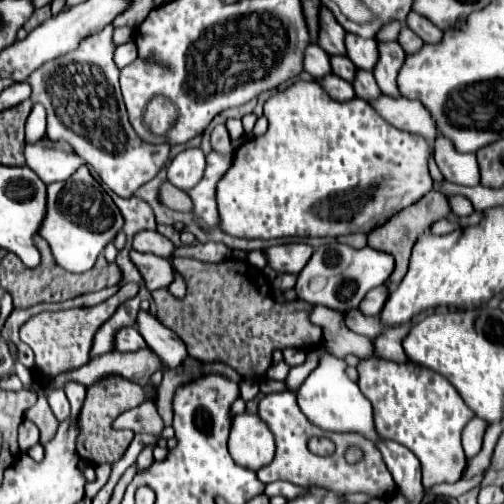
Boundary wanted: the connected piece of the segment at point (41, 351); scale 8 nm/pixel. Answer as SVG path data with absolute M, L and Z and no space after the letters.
M124 283L116 295L112 295L108 301L98 303L94 307L82 307L82 309L66 309L66 311L42 311L38 315L32 315L22 327L20 327L20 339L34 351L36 355L36 371L40 371L42 379L54 379L56 375L78 369L90 361L90 349L96 331L114 315L114 311L128 299L138 295L138 283Z

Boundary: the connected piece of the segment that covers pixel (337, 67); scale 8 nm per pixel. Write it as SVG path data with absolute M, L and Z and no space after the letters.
M332 57L332 71L334 71L334 75L352 83L356 79L358 69L354 67L354 63L350 63L348 57Z

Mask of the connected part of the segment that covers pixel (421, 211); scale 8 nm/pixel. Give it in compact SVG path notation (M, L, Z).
M430 191L430 195L426 195L426 199L422 199L422 203L416 203L414 207L408 207L406 211L400 211L398 215L394 215L394 219L390 219L386 225L374 229L370 235L368 235L368 245L378 249L378 251L384 251L384 253L390 253L394 259L396 259L396 269L394 273L388 277L386 281L386 287L388 291L396 289L400 285L400 281L404 279L406 271L408 271L408 261L410 261L410 253L412 253L412 247L414 243L418 241L420 235L424 235L426 231L430 231L430 227L440 221L440 219L446 219L450 215L450 203L448 199L438 193L438 191Z

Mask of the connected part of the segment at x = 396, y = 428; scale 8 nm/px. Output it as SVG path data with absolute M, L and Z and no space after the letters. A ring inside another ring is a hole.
M364 359L358 365L358 385L366 393L366 397L372 401L374 407L374 421L376 431L392 441L398 441L406 445L422 463L422 483L424 487L432 487L436 483L456 483L462 477L462 471L466 467L466 457L462 451L462 431L468 425L468 421L474 417L474 411L462 401L458 391L446 381L442 375L426 369L416 367L412 361L408 363L394 363L386 359Z

